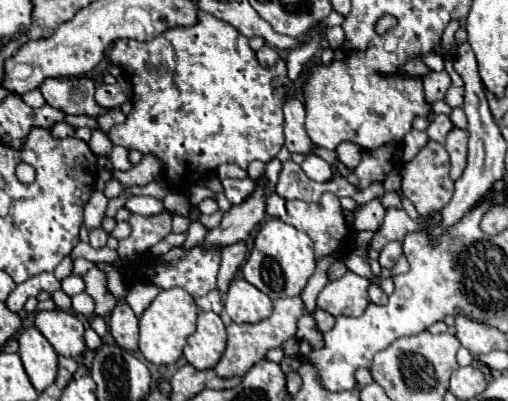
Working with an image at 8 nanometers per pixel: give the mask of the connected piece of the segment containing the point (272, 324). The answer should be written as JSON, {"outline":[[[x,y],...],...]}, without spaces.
{"outline":[[[287,297],[287,299],[277,299],[273,305],[273,313],[255,323],[255,325],[237,325],[231,323],[227,327],[227,349],[221,357],[221,361],[217,363],[215,371],[219,377],[233,377],[239,375],[243,377],[257,361],[261,361],[265,357],[265,353],[273,347],[281,347],[287,339],[293,339],[297,333],[297,321],[299,317],[305,313],[305,305],[301,301],[301,297]]]}

